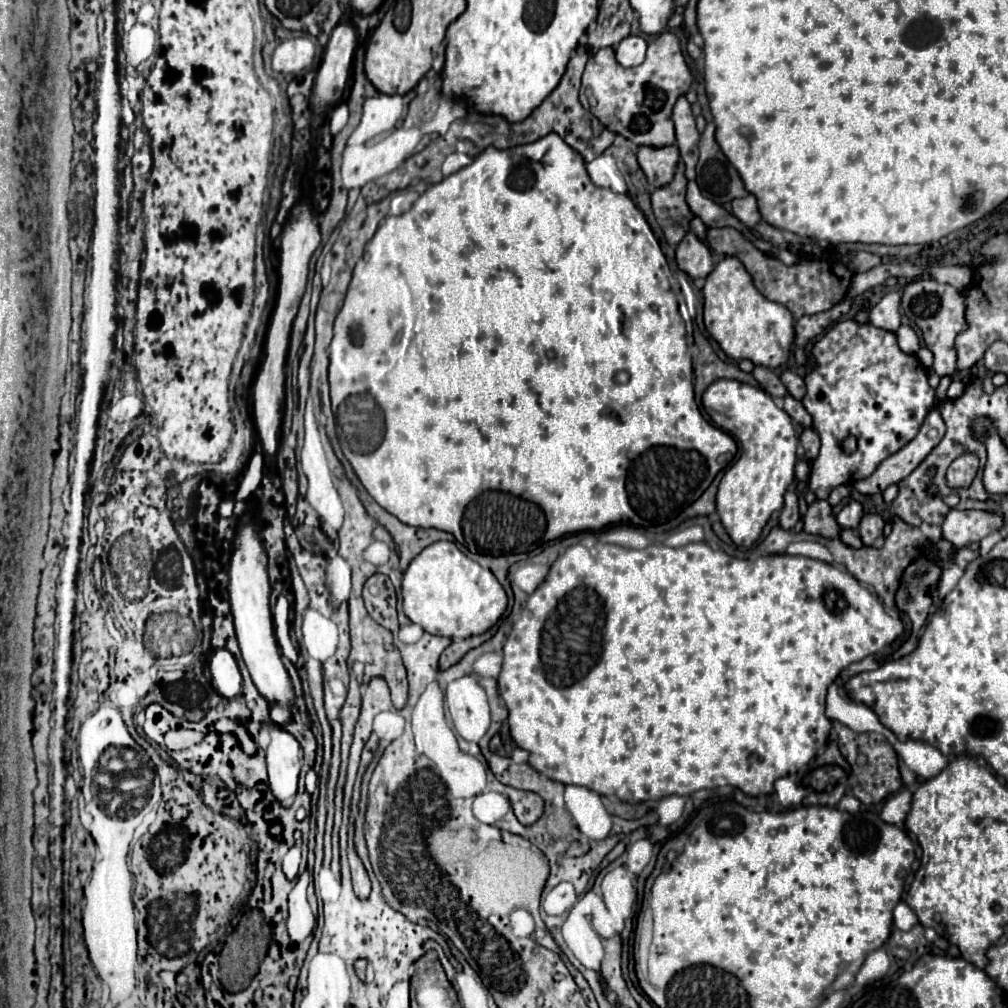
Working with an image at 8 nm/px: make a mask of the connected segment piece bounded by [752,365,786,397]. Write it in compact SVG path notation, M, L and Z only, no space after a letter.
M758 365L758 367L754 367L752 375L754 375L754 379L760 383L760 387L762 387L766 393L770 393L772 397L784 397L784 395L786 395L786 387L782 385L780 377L778 377L772 369Z

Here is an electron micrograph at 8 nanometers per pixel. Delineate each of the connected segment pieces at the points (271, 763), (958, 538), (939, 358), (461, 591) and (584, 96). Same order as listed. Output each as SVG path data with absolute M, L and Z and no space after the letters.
M266 723L264 729L270 735L270 745L266 747L270 789L284 807L290 807L298 789L302 749L296 737L282 725Z
M952 509L942 525L942 535L954 547L966 547L970 543L978 543L986 535L1000 531L1004 525L1004 517L994 511L958 511Z
M912 279L902 285L902 313L922 329L926 347L934 353L932 369L942 375L956 375L956 335L968 329L966 297L960 289L938 283L936 279Z
M452 541L428 545L404 571L402 597L406 617L430 635L466 639L492 629L508 607L508 597L490 569L468 559Z
M664 31L650 43L644 63L636 67L620 67L612 47L604 47L594 57L590 57L582 77L580 103L584 109L592 111L604 127L624 135L634 145L664 147L676 139L670 115L678 95L686 93L690 83L692 75L680 51L680 41L674 33Z

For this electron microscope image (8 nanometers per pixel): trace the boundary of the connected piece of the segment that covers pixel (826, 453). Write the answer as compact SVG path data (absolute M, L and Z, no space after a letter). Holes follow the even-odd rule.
M846 319L826 331L812 347L812 369L804 377L808 393L802 403L812 415L812 427L822 439L820 455L812 461L812 471L808 485L818 499L828 499L830 491L842 483L852 483L866 479L872 471L892 453L902 449L910 439L916 437L928 409L934 403L934 389L928 383L926 369L916 355L906 355L900 351L896 335L874 327L872 323L858 323L856 319ZM846 437L856 437L856 451L846 453L842 441Z

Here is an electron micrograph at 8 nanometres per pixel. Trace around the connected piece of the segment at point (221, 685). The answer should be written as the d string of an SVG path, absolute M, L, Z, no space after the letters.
M226 647L216 649L212 653L210 675L212 675L212 685L224 697L234 697L242 687L242 675L240 675L238 663Z

